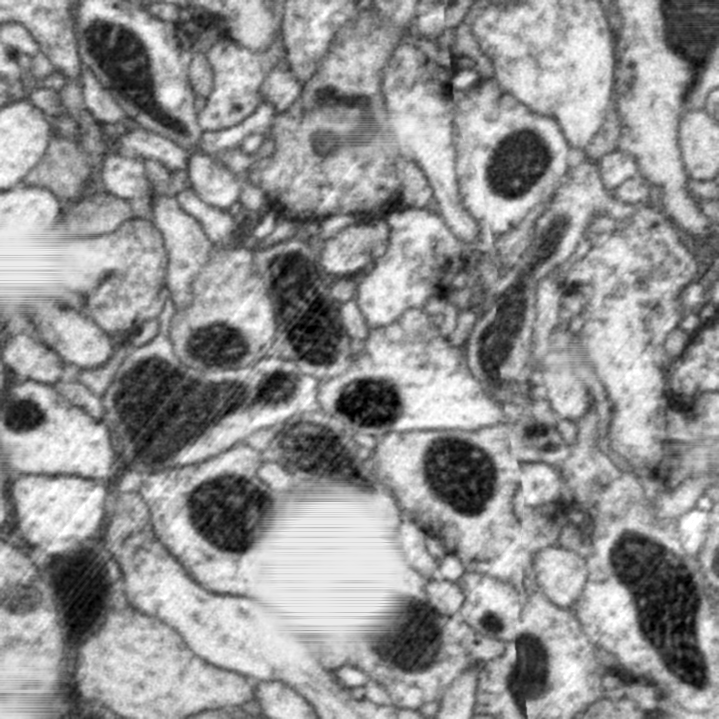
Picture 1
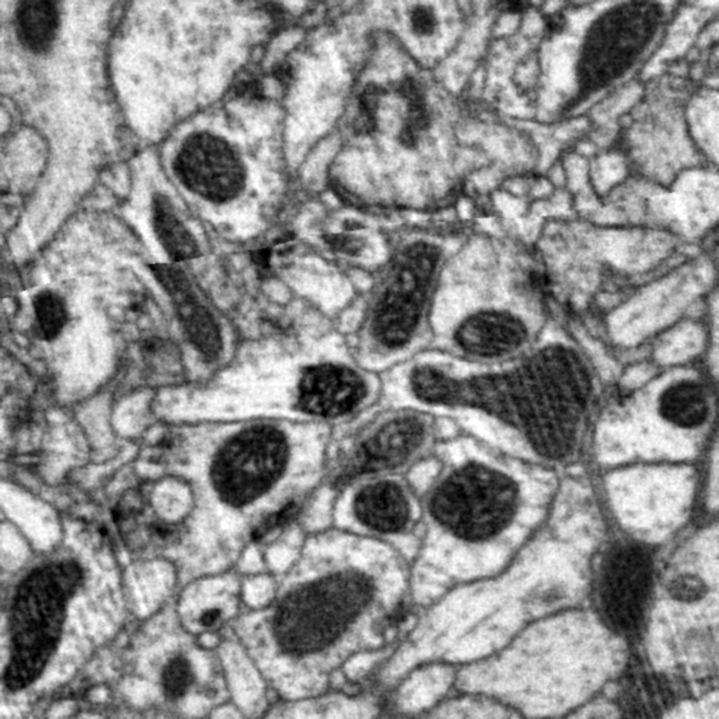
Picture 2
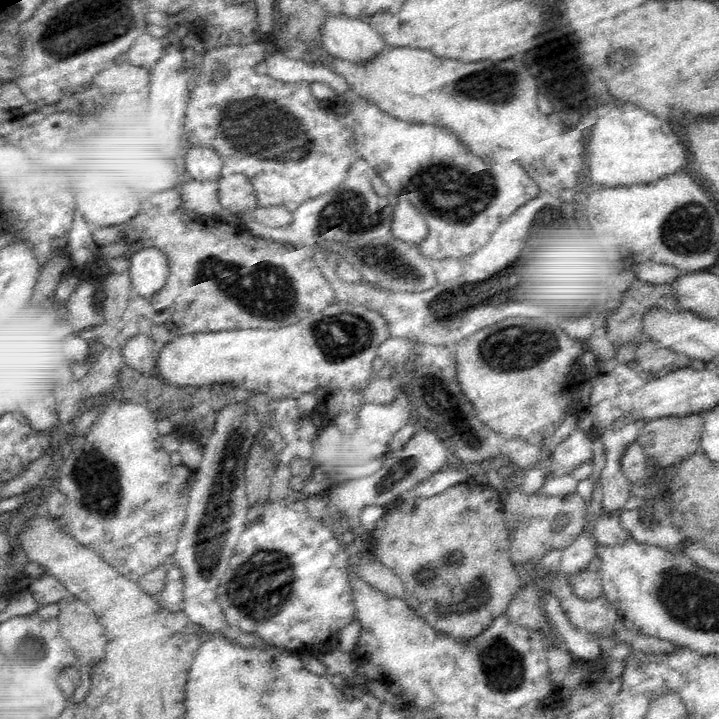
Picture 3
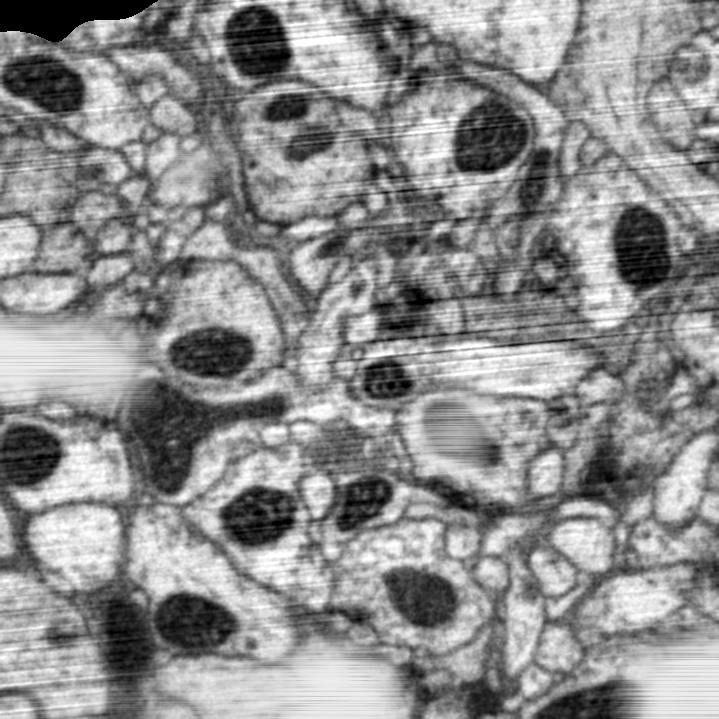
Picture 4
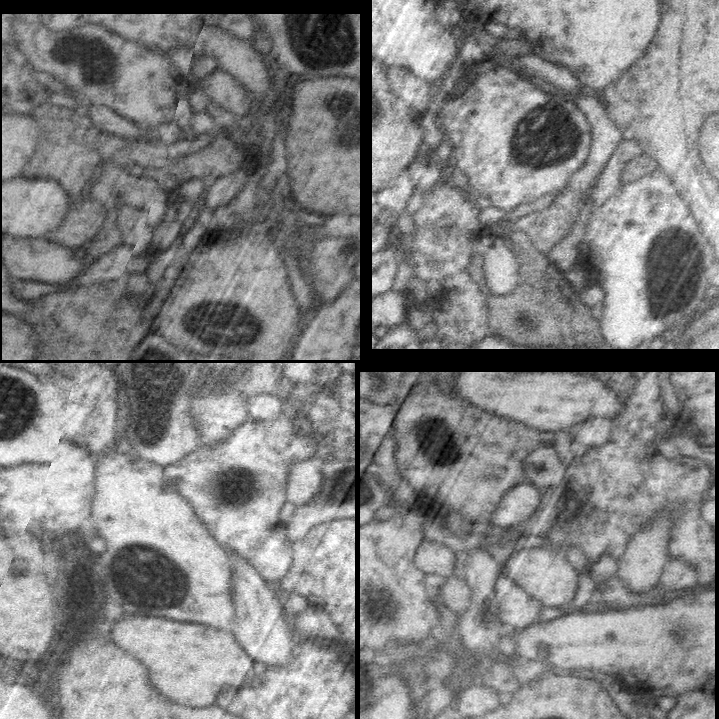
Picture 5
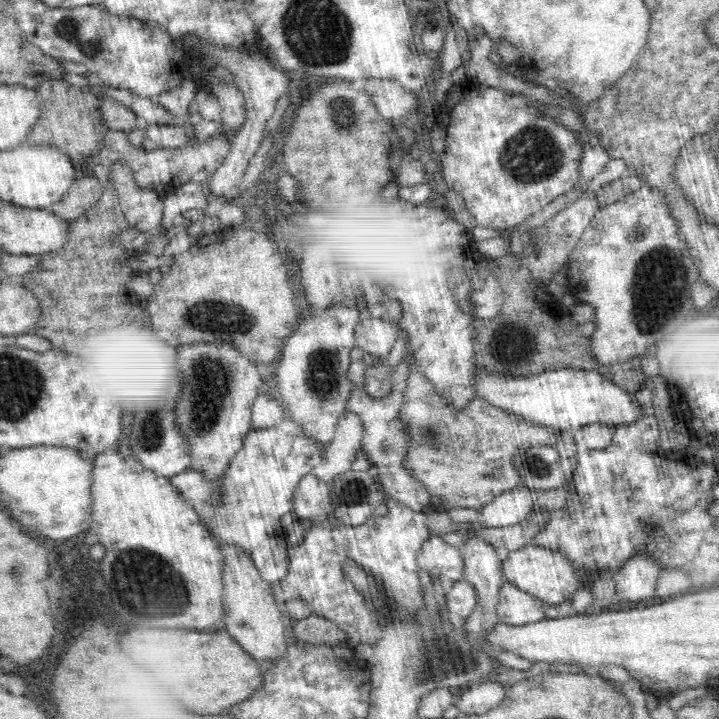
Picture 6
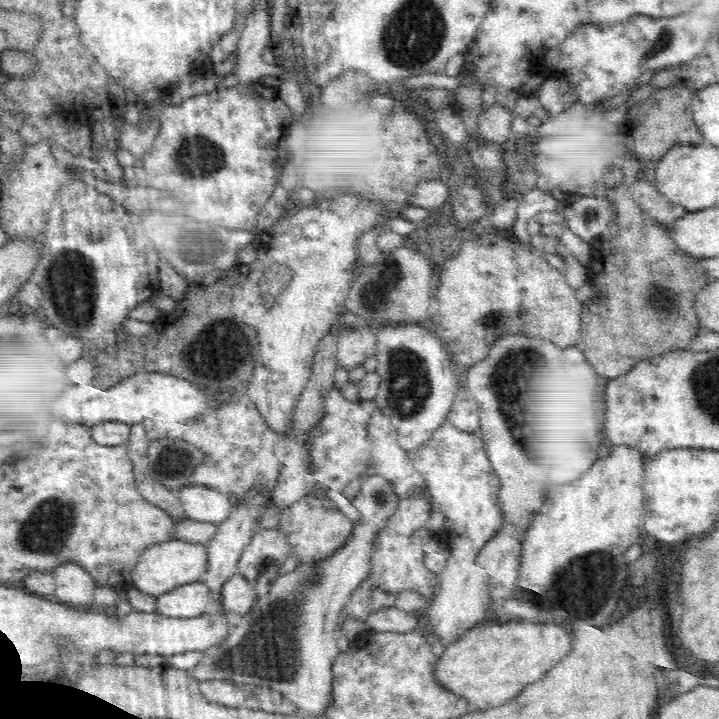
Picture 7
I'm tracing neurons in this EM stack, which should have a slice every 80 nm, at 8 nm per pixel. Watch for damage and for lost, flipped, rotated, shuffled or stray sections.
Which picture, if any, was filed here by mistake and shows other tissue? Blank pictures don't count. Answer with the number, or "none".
none

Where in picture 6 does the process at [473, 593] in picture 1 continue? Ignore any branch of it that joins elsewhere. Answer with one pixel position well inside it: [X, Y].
[515, 607]

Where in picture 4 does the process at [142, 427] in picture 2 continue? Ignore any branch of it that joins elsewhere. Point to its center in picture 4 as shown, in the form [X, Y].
[602, 386]

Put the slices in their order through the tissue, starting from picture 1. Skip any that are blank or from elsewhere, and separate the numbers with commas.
1, 2, 3, 4, 5, 6, 7

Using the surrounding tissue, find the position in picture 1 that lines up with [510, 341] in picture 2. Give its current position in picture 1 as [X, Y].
[196, 350]

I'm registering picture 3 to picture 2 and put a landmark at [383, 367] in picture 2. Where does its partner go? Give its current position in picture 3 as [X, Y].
[404, 341]

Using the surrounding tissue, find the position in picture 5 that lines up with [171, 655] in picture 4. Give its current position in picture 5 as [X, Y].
[122, 609]

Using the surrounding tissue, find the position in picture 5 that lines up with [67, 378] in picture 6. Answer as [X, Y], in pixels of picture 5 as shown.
[58, 393]

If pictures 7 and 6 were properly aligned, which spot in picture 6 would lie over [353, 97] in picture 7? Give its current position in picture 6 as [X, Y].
[377, 92]

